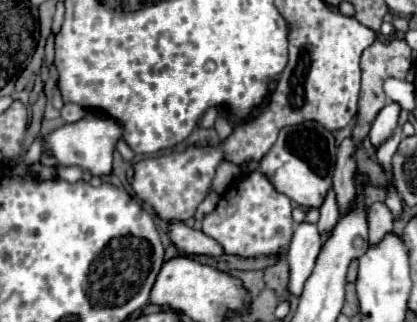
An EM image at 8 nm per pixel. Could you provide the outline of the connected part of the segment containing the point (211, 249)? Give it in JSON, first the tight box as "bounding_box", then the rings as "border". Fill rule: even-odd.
{"bounding_box":[170,222,224,256],"border":[[[176,222],[170,226],[170,238],[176,244],[176,248],[186,254],[204,254],[204,256],[224,256],[224,248],[206,236],[202,230],[188,228],[182,222]]]}

